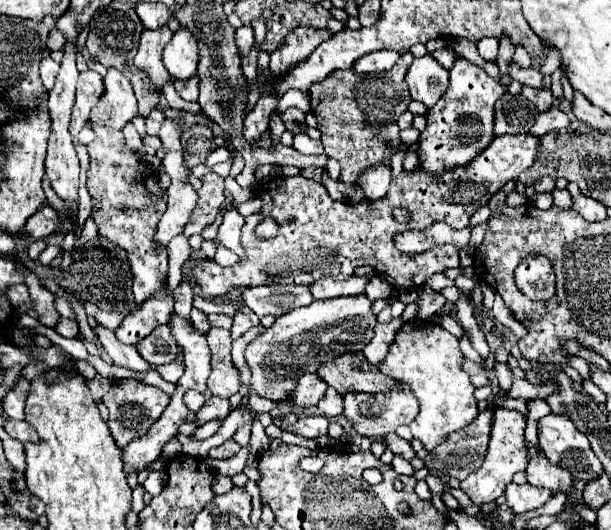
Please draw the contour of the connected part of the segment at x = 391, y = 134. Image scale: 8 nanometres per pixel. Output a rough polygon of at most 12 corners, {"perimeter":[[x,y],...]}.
{"perimeter":[[405,53],[389,71],[311,85],[341,181],[391,157],[407,111]]}

